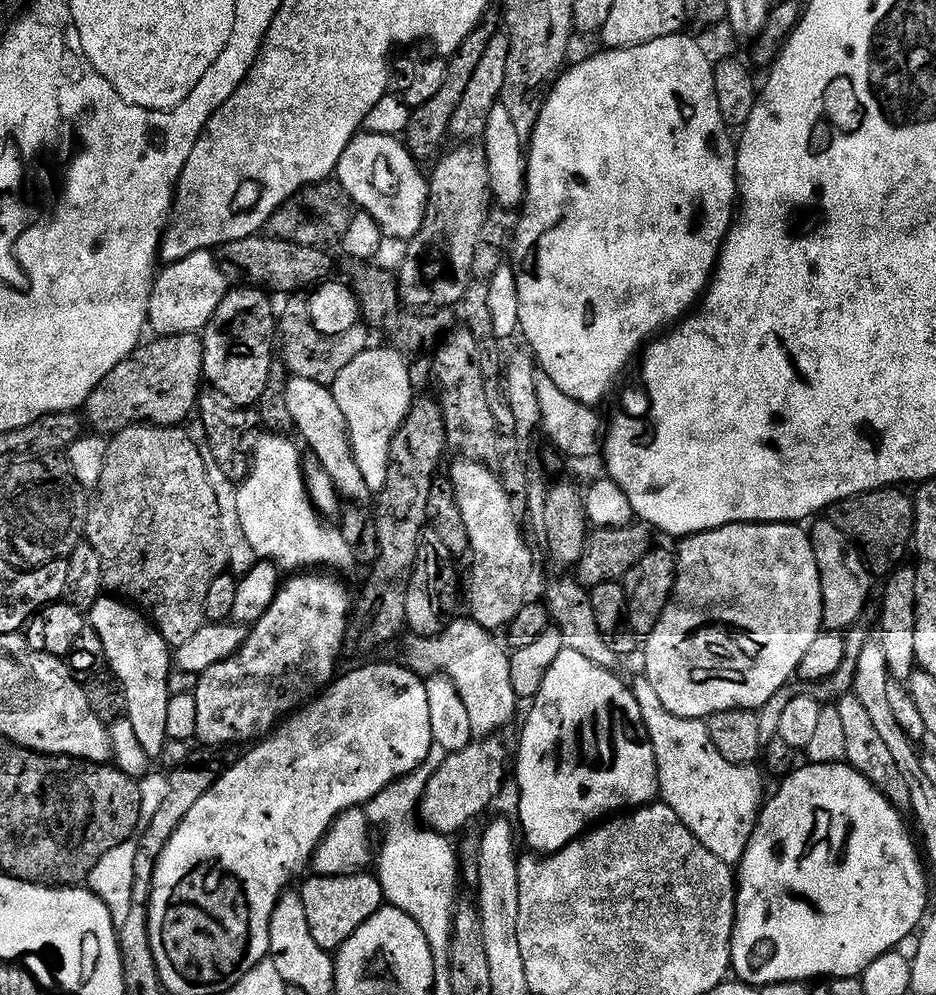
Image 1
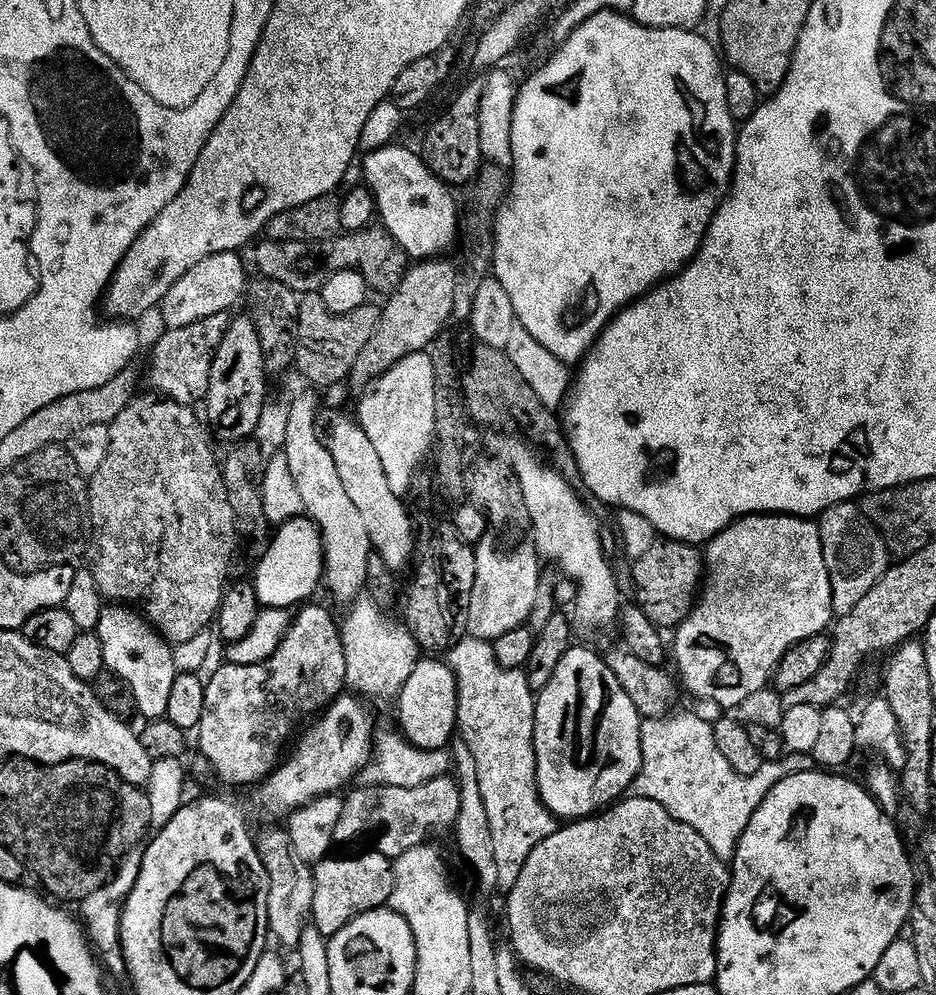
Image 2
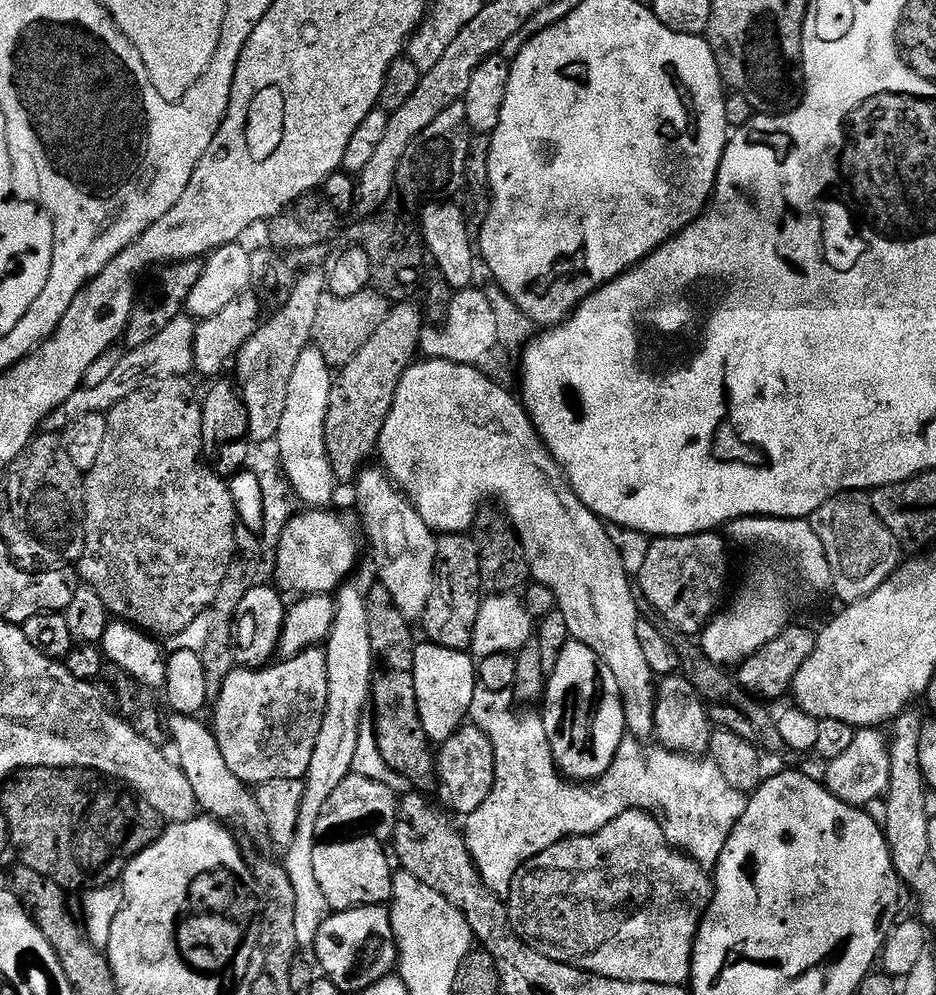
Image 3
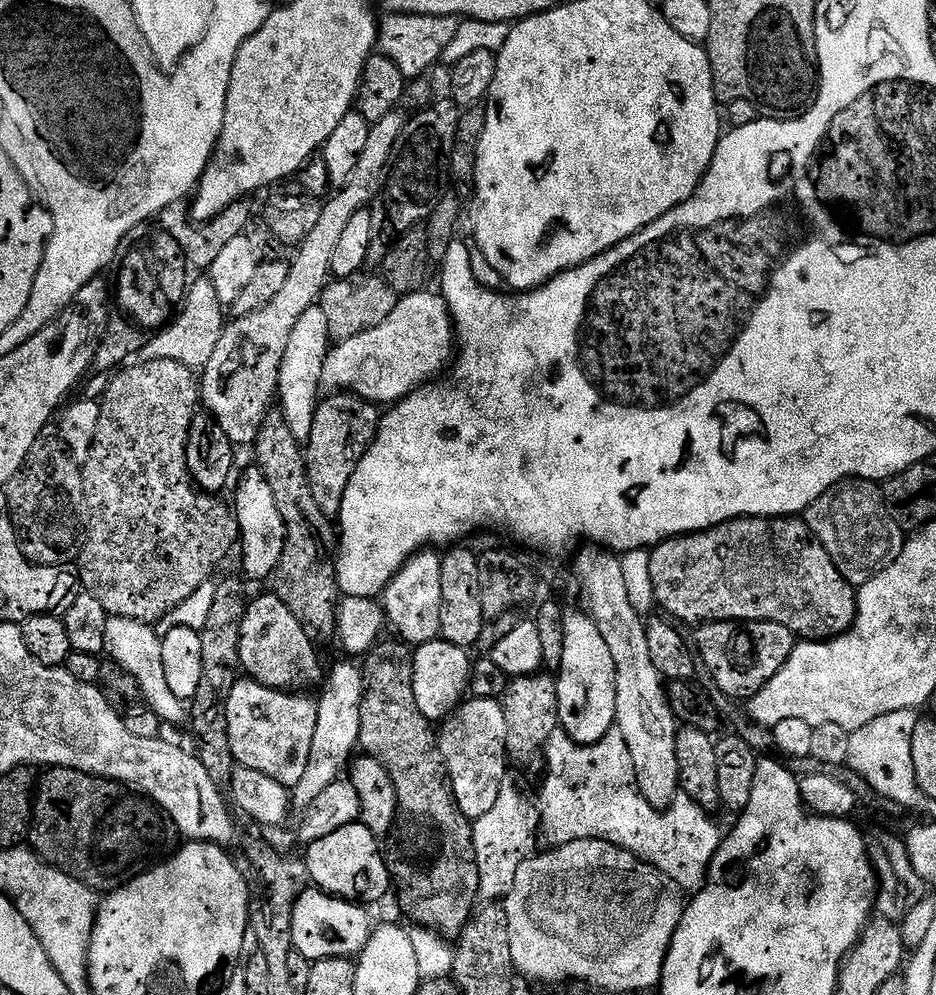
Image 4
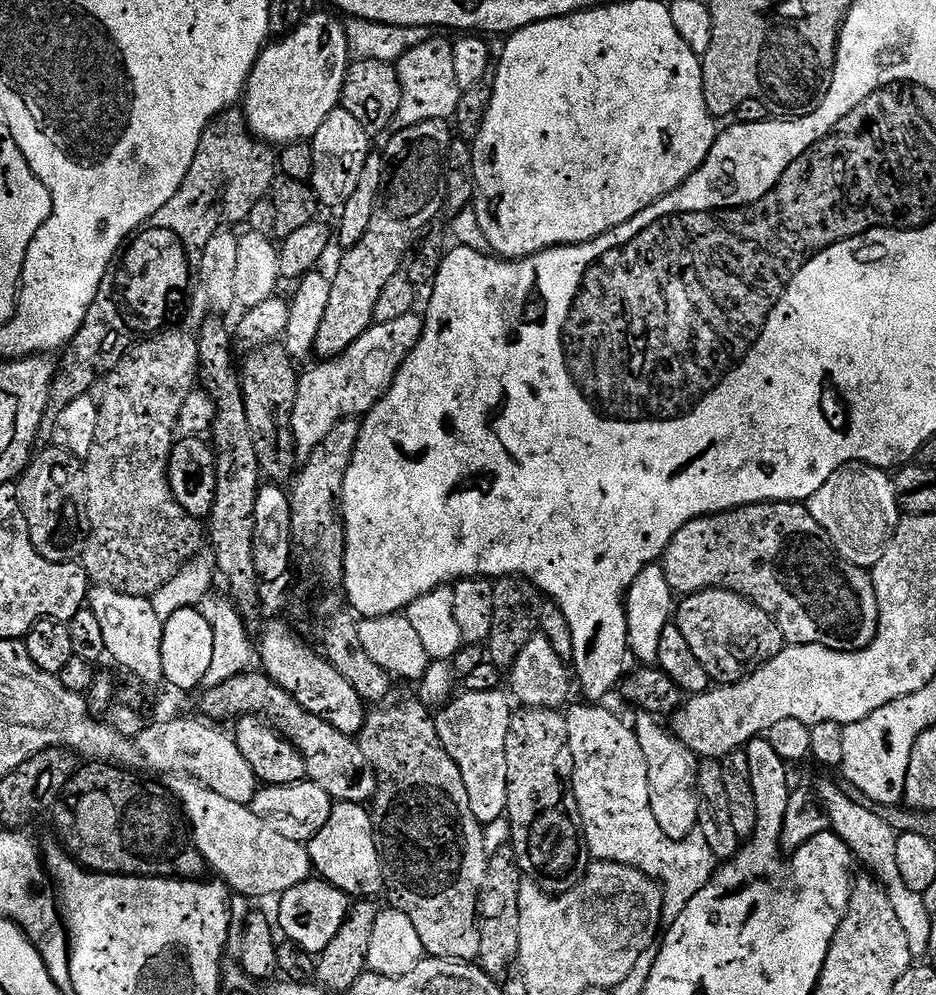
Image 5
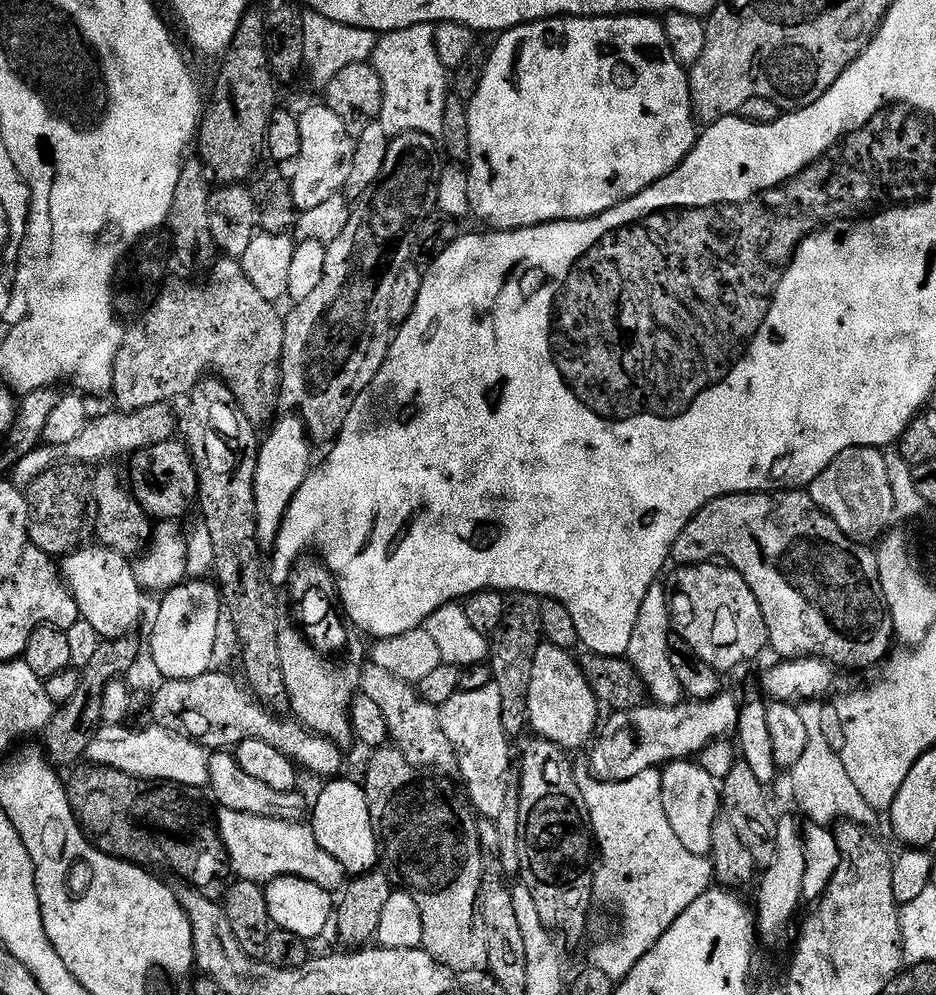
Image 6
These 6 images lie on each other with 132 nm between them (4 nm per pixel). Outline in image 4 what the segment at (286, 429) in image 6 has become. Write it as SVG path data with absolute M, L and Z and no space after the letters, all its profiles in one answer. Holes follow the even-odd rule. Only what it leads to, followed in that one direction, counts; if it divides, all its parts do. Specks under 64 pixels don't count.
M425 290L403 295L395 306L393 314L376 327L372 327L354 338L339 341L328 351L323 364L321 387L328 392L349 391L360 399L377 406L392 406L399 403L418 387L431 381L444 366L451 363L456 352L455 325L449 306L441 293Z

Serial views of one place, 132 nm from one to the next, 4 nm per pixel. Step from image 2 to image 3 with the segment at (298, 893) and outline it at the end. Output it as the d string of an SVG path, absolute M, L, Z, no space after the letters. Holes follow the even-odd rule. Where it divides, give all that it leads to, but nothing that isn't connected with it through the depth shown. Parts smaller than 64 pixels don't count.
M195 716L167 717L168 735L180 749L180 769L186 774L186 782L190 782L190 790L194 790L199 811L221 822L233 820L240 828L249 832L249 837L263 837L268 831L266 818L262 808L258 806L255 791L244 784L226 766L226 758L222 758L222 750L218 750L216 737L212 735L211 727L203 724L203 719Z

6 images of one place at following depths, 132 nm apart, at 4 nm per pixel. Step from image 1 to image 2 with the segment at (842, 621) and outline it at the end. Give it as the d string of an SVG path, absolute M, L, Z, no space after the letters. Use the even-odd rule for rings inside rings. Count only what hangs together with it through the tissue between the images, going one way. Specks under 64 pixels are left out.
M849 502L846 504L835 504L833 508L827 508L818 517L820 525L820 537L822 538L822 554L826 562L826 570L830 574L830 590L832 591L832 611L837 617L850 614L858 602L862 602L865 594L884 576L890 567L890 553L888 545L885 544L880 531L872 525L872 521L864 517L864 511L860 509L859 503Z

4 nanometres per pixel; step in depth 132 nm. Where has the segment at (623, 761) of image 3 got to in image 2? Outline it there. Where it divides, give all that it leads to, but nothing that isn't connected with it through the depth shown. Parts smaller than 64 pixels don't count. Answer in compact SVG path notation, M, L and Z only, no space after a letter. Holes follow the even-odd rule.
M465 638L459 640L446 653L446 663L456 675L458 710L456 727L459 739L470 746L474 762L478 762L478 786L482 790L482 802L486 802L486 815L490 818L490 838L494 842L496 882L504 890L510 890L518 882L518 874L532 853L558 827L557 817L540 800L536 785L536 755L534 754L534 718L536 717L536 696L528 684L528 674L523 668L506 670L498 666L494 650L487 640ZM692 712L667 714L660 719L645 719L640 725L640 741L642 742L642 768L636 776L634 785L635 795L658 802L678 822L690 826L690 830L698 830L702 838L706 838L706 846L714 850L719 860L731 862L736 856L736 847L750 826L750 818L754 818L754 810L762 806L766 794L778 786L786 777L799 772L817 771L818 765L810 752L793 752L785 754L779 760L766 760L754 774L743 776L726 762L722 750L718 750L718 742L714 742L714 730L709 721L695 716Z

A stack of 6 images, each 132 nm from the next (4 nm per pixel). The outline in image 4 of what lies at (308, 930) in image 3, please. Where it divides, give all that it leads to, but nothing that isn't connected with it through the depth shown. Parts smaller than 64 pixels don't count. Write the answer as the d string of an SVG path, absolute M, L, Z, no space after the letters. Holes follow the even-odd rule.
M348 662L352 664L336 664L327 673L325 684L323 685L324 693L318 696L318 703L316 709L318 710L318 727L314 730L314 743L310 745L310 762L306 766L306 774L302 774L302 782L298 782L298 786L291 789L290 792L290 804L293 809L300 808L299 810L307 810L312 807L312 804L317 800L322 792L329 788L330 785L336 783L337 780L341 779L342 773L347 769L350 761L353 759L354 753L357 751L358 745L360 743L360 727L362 726L362 698L364 697L364 674L361 665L356 662Z

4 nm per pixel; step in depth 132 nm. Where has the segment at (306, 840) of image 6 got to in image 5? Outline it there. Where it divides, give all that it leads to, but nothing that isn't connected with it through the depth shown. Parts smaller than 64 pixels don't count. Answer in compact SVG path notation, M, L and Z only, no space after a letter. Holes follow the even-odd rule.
M180 776L173 780L176 781L170 784L170 791L188 817L192 838L204 856L205 865L211 871L213 868L216 871L213 873L233 893L276 898L313 875L312 859L307 847L299 840L282 838L282 834L270 830L262 818L253 814L249 805L230 802L230 798L214 794L214 790L205 788L191 776Z

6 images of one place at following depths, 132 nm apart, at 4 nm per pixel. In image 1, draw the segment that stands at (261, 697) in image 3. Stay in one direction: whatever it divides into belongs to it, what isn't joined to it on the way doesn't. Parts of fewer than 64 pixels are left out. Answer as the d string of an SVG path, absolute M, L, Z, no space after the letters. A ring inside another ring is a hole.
M296 574L291 577L293 580L283 581L269 608L259 621L251 625L245 635L244 645L236 655L199 673L194 695L198 702L196 740L204 743L201 745L236 744L239 740L259 741L269 735L285 717L323 692L337 675L336 659L340 656L340 648L342 652L345 647L348 634L350 596L348 600L348 592L342 582L344 580L335 575L306 575L310 574Z

